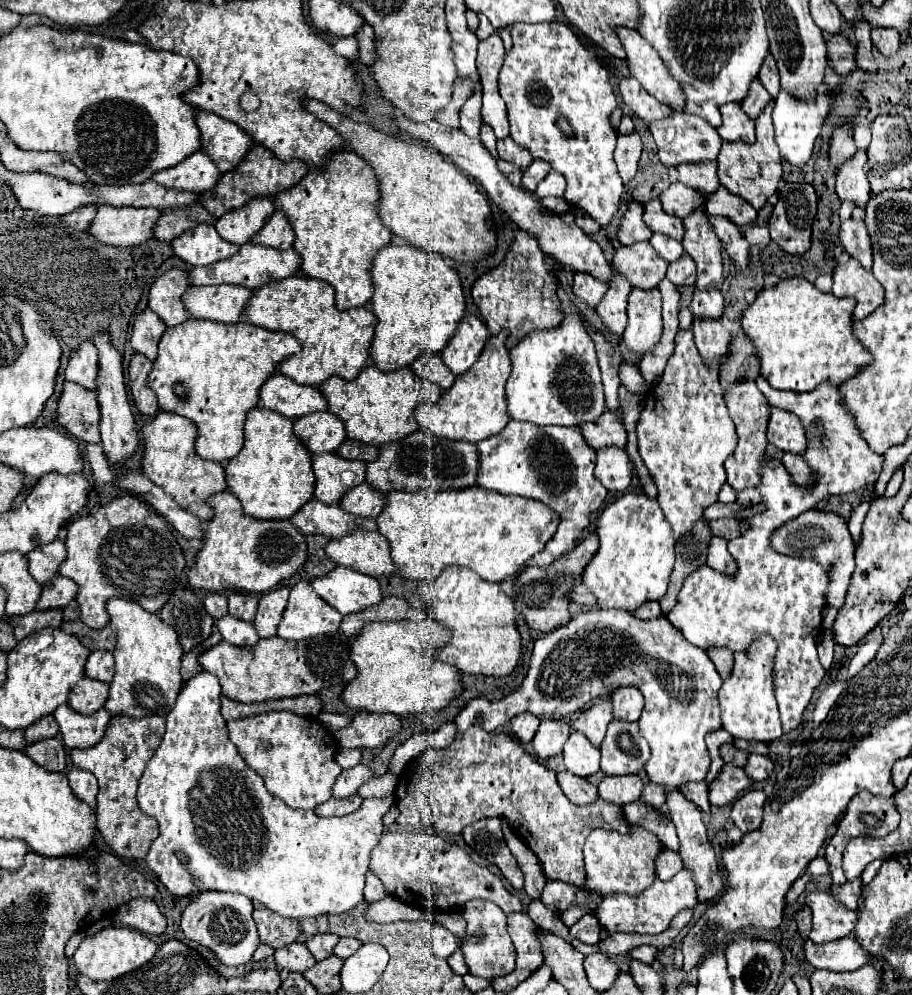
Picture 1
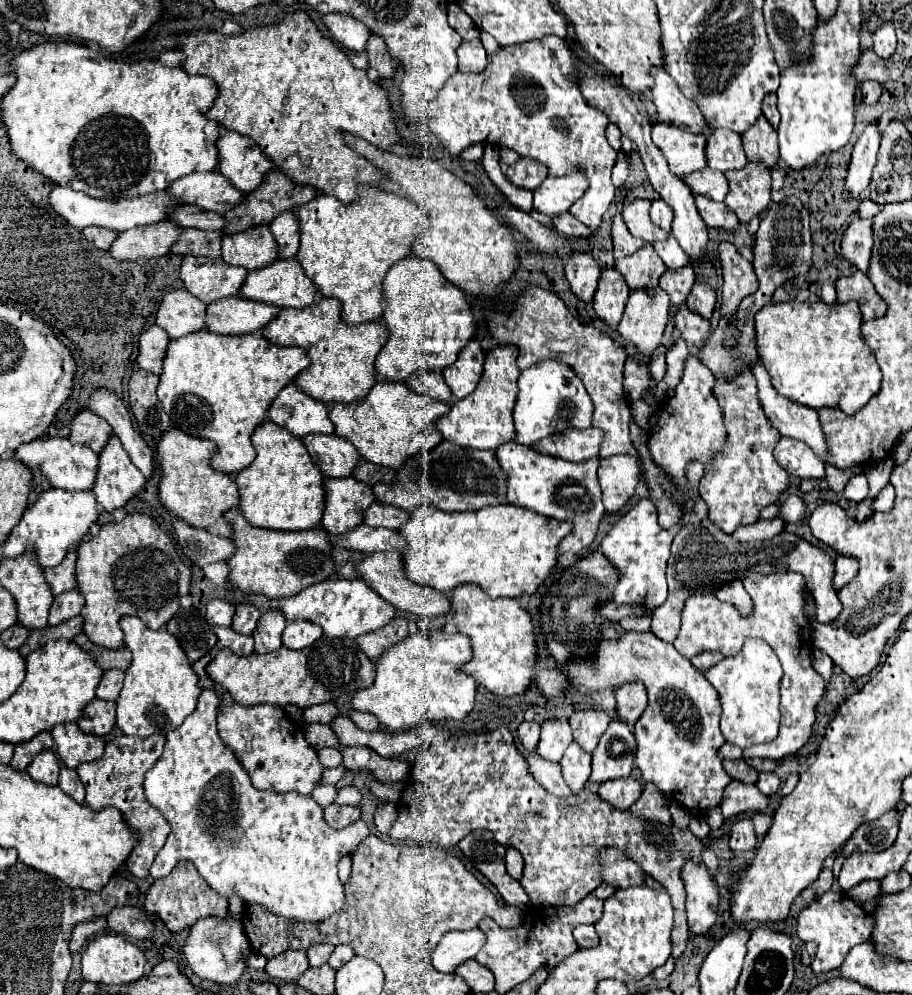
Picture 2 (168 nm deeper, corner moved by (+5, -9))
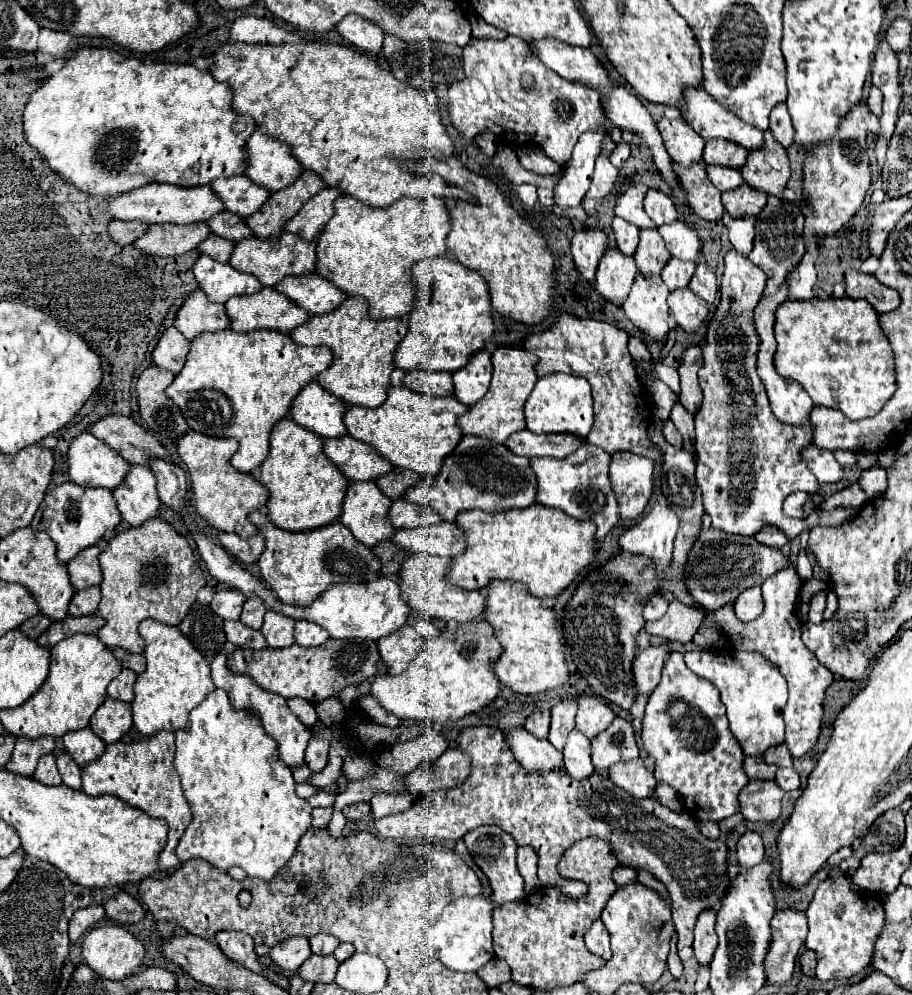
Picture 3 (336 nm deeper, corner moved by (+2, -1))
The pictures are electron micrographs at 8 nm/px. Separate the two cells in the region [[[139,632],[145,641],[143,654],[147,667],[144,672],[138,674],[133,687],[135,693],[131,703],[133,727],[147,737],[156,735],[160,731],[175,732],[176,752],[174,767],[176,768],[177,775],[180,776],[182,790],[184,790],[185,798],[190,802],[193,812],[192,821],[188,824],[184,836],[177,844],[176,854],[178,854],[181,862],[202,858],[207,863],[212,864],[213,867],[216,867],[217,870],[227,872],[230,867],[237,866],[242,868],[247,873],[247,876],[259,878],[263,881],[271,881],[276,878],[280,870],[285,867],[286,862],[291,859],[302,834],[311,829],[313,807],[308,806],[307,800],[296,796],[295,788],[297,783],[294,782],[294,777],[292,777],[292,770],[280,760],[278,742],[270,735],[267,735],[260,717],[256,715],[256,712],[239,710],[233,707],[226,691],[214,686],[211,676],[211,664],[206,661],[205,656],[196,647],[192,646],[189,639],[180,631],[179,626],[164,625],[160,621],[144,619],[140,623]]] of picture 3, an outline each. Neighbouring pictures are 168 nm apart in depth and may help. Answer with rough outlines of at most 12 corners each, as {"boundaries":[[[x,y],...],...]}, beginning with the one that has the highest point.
{"boundaries":[[[144,619],[131,703],[149,737],[189,729],[216,690],[179,626]],[[256,712],[175,731],[181,862],[271,881],[311,829]]]}

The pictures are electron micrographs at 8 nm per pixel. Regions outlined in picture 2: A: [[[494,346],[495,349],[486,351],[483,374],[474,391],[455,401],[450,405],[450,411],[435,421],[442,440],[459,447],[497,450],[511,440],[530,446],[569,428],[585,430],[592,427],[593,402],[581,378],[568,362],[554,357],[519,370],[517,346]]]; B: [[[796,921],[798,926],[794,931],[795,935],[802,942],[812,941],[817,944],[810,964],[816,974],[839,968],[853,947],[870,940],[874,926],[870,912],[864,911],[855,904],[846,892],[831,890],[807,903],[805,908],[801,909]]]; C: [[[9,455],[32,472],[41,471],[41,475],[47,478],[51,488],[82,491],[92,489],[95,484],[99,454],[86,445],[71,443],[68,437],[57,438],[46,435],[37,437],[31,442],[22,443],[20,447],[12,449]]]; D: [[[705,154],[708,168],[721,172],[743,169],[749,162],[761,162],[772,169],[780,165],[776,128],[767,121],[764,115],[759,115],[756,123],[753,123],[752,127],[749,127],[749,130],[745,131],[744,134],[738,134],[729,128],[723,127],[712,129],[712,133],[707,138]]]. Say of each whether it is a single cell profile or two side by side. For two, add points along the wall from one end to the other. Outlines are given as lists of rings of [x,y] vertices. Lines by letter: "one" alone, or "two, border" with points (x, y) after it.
A: two, border (520, 370), (516, 379), (517, 391), (512, 407), (514, 439)
B: one
C: one
D: two, border (741, 134), (741, 144), (746, 157), (750, 161)

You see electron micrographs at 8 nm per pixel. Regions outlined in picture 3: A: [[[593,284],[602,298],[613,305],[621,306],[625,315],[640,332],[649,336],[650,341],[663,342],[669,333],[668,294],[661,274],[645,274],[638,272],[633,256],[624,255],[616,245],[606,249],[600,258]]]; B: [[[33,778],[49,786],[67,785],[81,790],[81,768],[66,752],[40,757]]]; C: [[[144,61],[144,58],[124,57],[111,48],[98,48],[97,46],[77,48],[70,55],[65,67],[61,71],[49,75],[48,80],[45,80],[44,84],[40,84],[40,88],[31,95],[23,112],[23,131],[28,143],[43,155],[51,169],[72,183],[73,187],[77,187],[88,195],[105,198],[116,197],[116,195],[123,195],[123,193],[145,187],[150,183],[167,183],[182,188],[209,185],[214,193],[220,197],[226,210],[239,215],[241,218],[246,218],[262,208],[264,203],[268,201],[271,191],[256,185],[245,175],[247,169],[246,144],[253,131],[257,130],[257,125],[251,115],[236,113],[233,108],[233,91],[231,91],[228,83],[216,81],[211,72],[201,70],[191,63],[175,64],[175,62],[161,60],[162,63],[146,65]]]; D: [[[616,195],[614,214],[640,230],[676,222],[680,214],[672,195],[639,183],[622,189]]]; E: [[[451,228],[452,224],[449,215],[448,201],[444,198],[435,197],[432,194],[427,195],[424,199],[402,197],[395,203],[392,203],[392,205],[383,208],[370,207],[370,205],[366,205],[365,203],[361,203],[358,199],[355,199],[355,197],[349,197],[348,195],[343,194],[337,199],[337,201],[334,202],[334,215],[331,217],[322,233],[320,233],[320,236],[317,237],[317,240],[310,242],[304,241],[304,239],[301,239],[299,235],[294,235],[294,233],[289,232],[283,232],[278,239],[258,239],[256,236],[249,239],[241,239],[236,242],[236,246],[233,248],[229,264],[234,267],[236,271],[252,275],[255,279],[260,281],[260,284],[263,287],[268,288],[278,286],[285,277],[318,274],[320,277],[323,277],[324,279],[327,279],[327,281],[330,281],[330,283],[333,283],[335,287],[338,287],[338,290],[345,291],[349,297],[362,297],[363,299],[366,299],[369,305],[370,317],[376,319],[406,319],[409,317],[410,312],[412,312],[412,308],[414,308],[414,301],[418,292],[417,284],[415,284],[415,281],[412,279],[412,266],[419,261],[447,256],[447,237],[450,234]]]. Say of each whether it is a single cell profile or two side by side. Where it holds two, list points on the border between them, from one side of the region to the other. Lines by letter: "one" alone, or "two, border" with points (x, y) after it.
A: two, border (637, 271), (630, 290), (620, 305)
B: two, border (56, 755), (56, 768), (63, 783)
C: two, border (244, 175), (219, 177), (213, 179), (208, 184)
D: two, border (649, 188), (642, 199), (643, 210), (657, 226)
E: two, border (317, 240), (315, 248), (316, 273)

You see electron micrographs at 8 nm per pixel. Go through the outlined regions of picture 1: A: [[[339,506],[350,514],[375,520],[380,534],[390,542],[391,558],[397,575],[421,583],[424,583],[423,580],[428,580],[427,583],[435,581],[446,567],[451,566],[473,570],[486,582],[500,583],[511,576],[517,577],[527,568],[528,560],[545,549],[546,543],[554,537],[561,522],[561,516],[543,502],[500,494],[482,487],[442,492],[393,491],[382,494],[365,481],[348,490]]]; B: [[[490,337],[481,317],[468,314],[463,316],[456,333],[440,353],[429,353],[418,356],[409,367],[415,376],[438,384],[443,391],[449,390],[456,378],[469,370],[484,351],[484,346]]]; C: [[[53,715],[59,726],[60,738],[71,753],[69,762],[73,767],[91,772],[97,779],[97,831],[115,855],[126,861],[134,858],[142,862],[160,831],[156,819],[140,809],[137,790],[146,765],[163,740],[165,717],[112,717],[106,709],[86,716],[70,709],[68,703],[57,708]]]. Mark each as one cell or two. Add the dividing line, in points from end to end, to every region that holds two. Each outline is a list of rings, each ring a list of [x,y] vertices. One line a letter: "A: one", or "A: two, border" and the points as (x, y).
A: two, border (385, 494), (385, 505), (375, 521)
B: two, border (440, 353), (439, 355), (443, 363), (451, 373), (457, 376)
C: two, border (113, 717), (108, 722), (102, 738), (95, 745), (89, 748), (74, 748), (70, 752)

